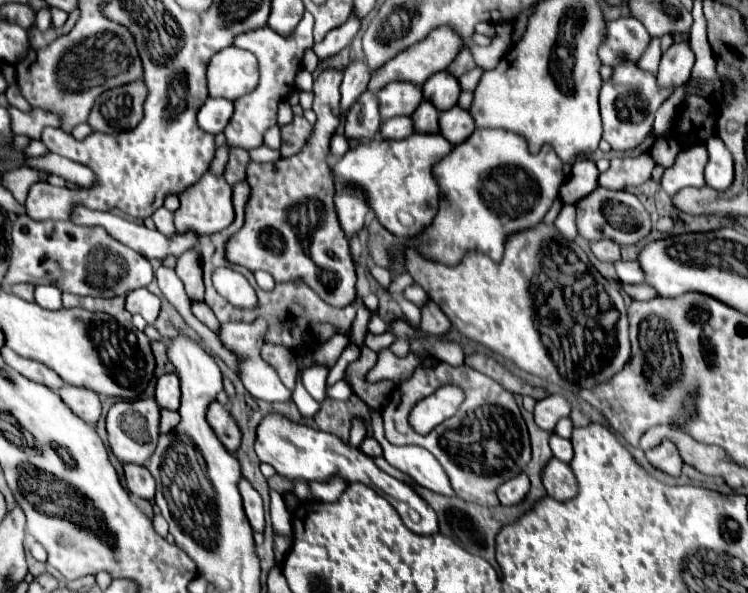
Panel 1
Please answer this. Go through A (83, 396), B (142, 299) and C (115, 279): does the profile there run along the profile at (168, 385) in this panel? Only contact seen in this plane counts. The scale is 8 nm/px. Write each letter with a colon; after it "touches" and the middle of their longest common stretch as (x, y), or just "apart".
A: apart
B: apart
C: apart

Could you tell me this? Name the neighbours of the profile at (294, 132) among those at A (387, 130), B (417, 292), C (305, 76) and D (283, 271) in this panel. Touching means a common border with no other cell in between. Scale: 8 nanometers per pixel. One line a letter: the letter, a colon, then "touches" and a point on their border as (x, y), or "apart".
A: apart
B: apart
C: apart
D: touches (303, 145)

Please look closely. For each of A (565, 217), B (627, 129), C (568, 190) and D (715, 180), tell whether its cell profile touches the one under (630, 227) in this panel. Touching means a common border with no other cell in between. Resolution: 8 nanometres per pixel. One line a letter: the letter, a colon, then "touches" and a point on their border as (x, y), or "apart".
A: touches (575, 220)
B: apart
C: touches (586, 195)
D: apart

